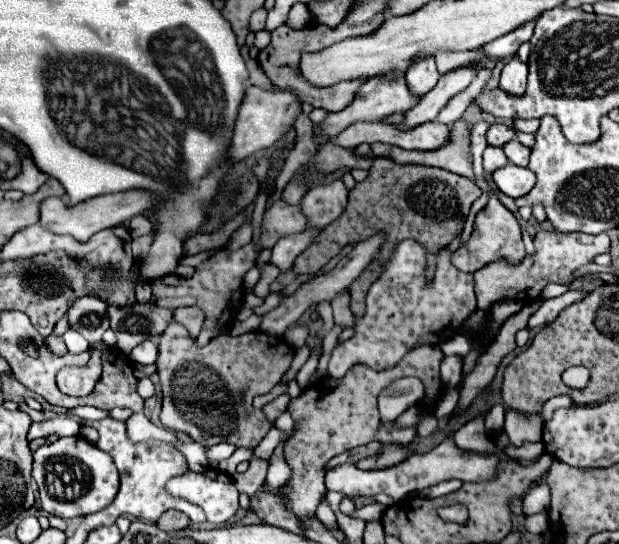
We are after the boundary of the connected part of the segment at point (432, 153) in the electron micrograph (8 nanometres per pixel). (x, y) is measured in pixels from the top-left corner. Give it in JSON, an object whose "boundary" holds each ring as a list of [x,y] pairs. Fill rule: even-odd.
{"boundary":[[[462,118],[450,126],[450,138],[442,148],[422,152],[422,150],[402,150],[398,146],[376,142],[376,144],[362,144],[356,150],[356,154],[370,156],[370,158],[388,156],[396,162],[406,162],[406,164],[438,166],[454,174],[466,176],[470,180],[476,180],[472,170],[472,158],[470,158],[470,128]]]}

